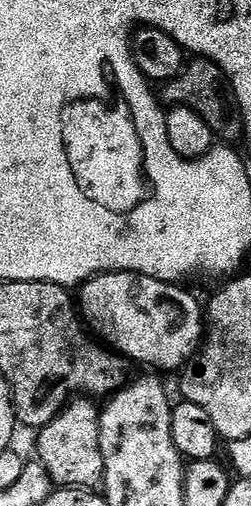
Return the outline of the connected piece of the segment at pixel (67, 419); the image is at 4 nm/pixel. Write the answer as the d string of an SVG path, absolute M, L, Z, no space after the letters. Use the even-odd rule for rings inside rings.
M75 397L53 421L38 428L37 459L49 473L52 484L63 489L95 489L102 484L105 461L101 455L100 414L100 404L94 398Z

